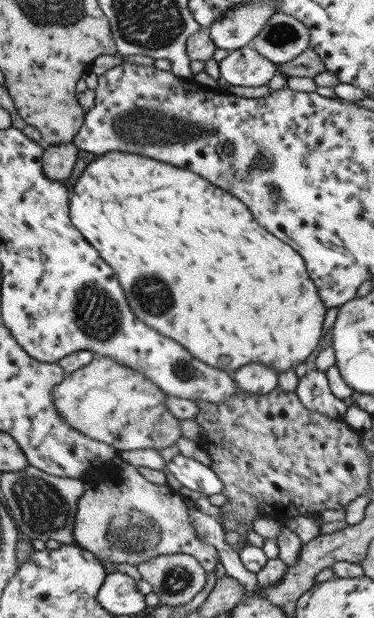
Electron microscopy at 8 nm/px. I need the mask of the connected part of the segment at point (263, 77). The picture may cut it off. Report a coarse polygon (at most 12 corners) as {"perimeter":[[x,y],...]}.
{"perimeter":[[252,46],[218,63],[233,86],[265,86],[277,64]]}

